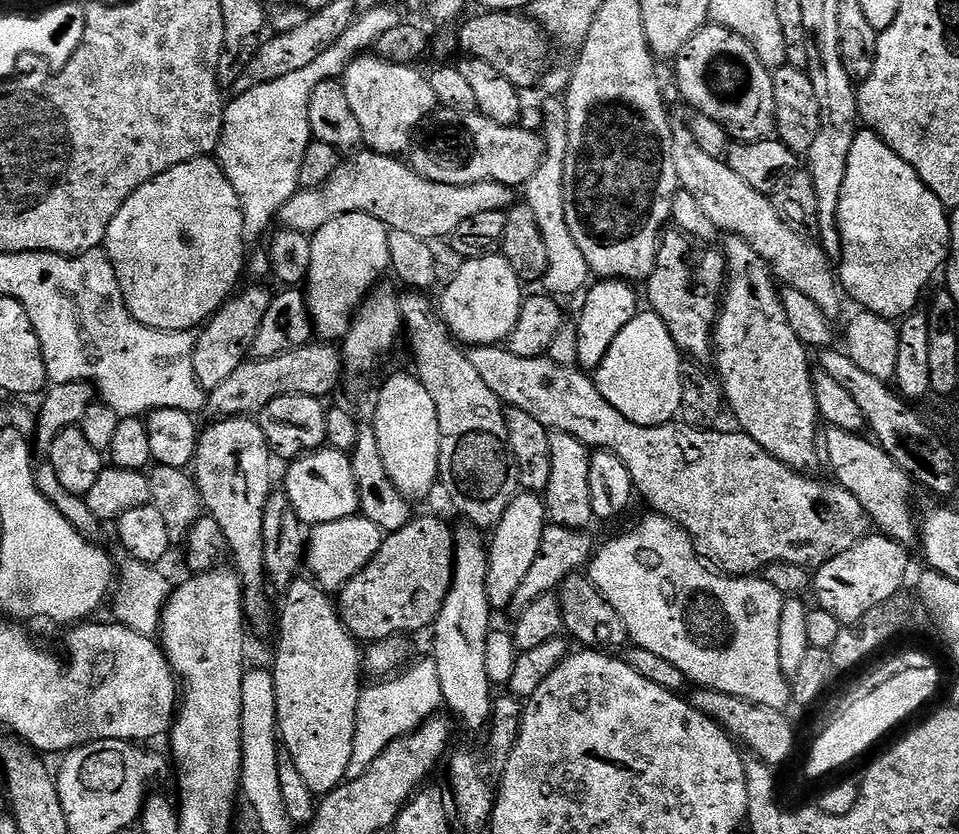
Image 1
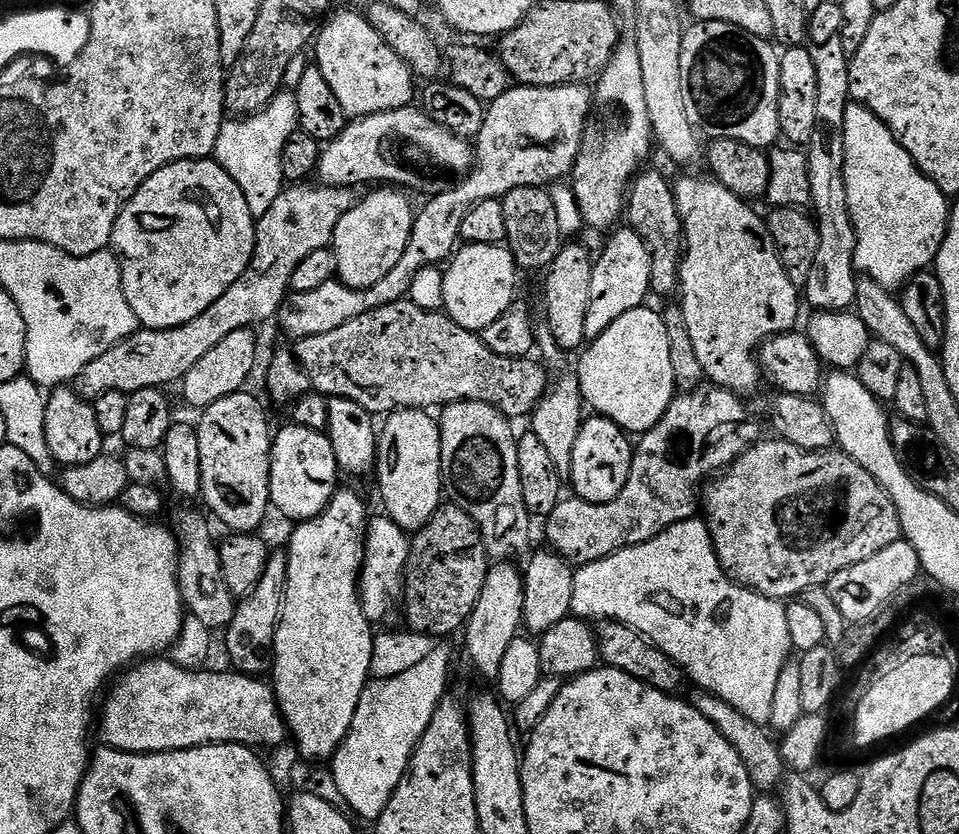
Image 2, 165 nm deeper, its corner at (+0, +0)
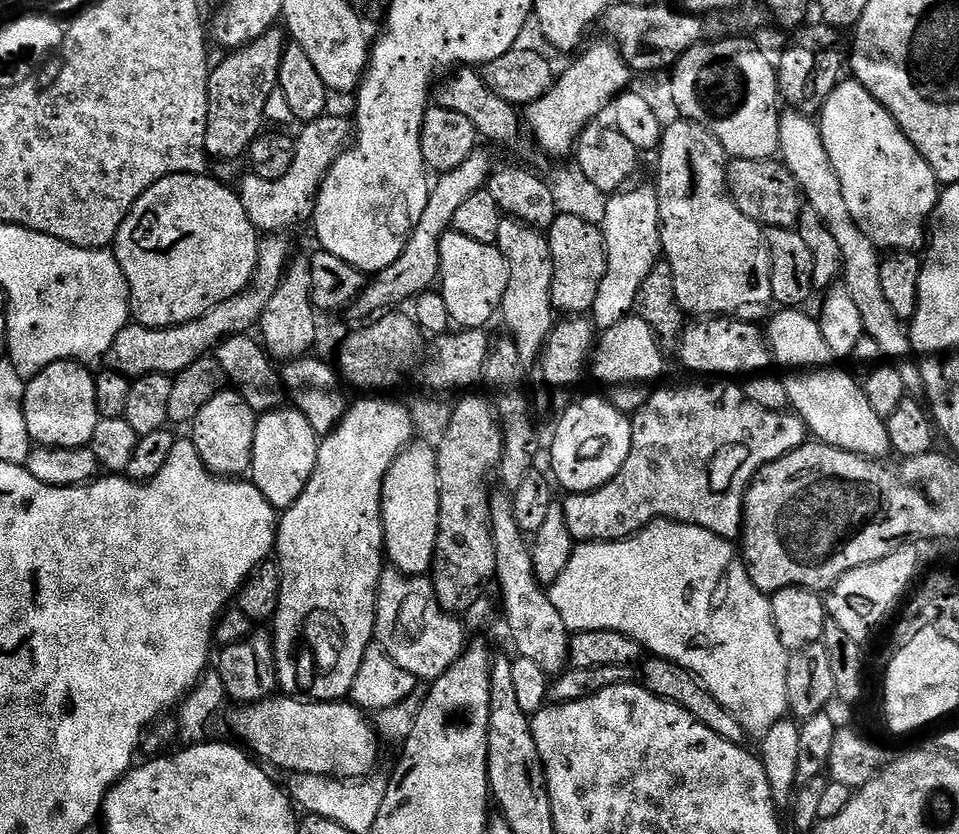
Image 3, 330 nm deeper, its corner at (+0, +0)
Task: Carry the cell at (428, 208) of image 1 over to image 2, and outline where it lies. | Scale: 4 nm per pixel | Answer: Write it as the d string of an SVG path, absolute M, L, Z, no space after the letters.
M316 182L285 187L284 192L274 198L274 206L257 219L256 245L250 266L246 266L242 278L238 278L210 310L202 310L194 322L177 328L138 330L85 366L75 378L75 391L91 402L107 392L131 394L147 388L163 389L164 384L172 384L175 380L176 383L183 381L184 375L205 354L210 354L222 338L234 334L234 330L252 328L275 317L291 289L298 262L302 262L306 254L331 245L340 217L352 209L353 203L353 193L347 188L325 188Z

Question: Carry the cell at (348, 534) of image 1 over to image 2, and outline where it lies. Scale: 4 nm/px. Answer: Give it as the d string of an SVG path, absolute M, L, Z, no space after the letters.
M386 514L373 515L366 525L363 545L363 564L360 567L360 605L364 607L364 613L368 623L373 626L379 624L392 612L392 607L397 607L402 596L404 578L408 570L408 558L412 552L412 542L409 533L391 520Z

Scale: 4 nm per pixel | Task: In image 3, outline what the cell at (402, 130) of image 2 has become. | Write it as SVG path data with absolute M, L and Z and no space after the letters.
M332 115L319 116L301 127L304 129L301 130L300 136L295 137L294 166L290 166L290 170L286 170L282 178L267 180L255 174L248 174L248 177L238 185L240 200L246 206L248 217L261 233L279 233L284 230L280 228L292 228L315 213L315 198L320 191L320 184L332 169L332 164L340 157L340 153L349 147L350 137L354 132L349 117L347 120L344 116Z

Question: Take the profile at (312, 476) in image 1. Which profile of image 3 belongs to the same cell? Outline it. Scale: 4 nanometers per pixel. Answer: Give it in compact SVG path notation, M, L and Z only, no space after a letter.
M288 406L265 412L257 419L250 476L273 508L286 510L306 490L316 469L320 441L321 437L303 412L291 412Z

